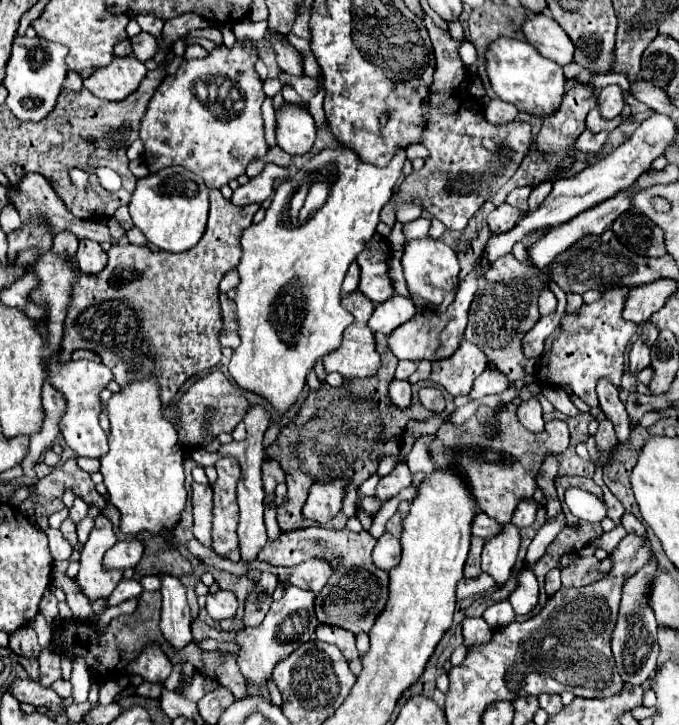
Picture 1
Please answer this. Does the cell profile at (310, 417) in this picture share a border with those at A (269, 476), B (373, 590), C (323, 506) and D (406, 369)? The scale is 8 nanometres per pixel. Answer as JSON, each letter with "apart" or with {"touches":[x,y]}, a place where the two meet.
{"A":{"touches":[280,466]},"B":{"touches":[297,529]},"C":{"touches":[309,491]},"D":{"touches":[395,369]}}

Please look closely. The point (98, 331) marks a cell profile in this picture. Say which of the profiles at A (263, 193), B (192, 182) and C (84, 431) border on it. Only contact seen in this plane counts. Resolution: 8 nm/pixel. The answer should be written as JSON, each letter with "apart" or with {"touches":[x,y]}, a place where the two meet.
{"A":{"touches":[243,206]},"B":{"touches":[202,234]},"C":{"touches":[109,368]}}

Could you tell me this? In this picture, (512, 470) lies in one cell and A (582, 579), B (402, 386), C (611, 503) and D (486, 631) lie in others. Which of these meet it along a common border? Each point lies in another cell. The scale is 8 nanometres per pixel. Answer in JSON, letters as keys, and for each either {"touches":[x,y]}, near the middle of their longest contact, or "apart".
{"A":"apart","B":"apart","C":"apart","D":"apart"}

